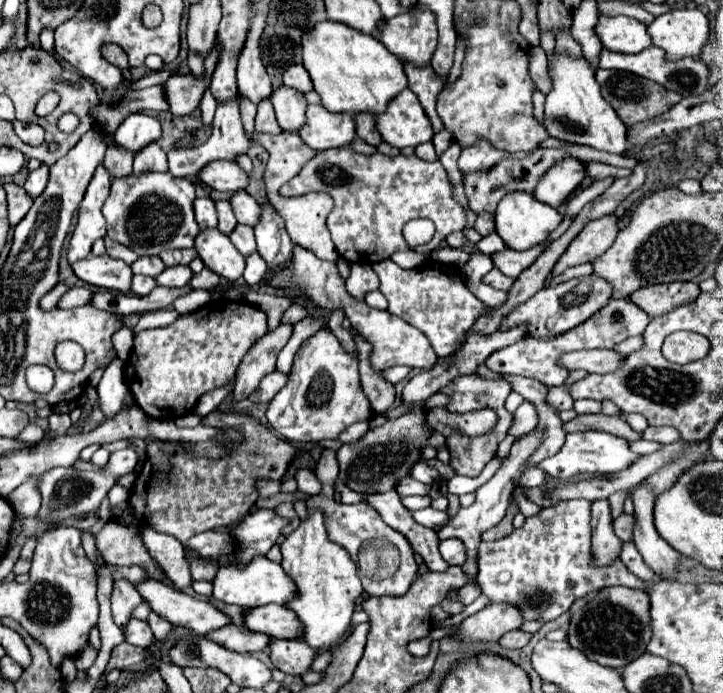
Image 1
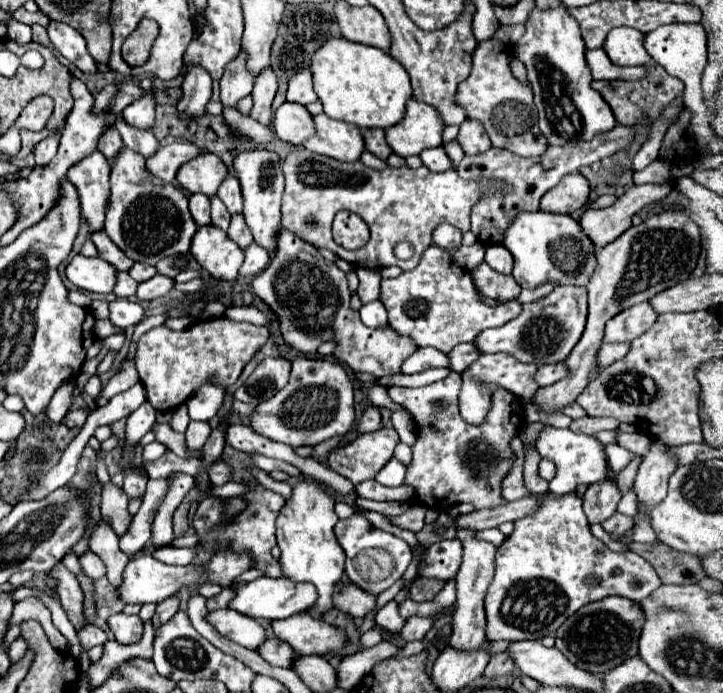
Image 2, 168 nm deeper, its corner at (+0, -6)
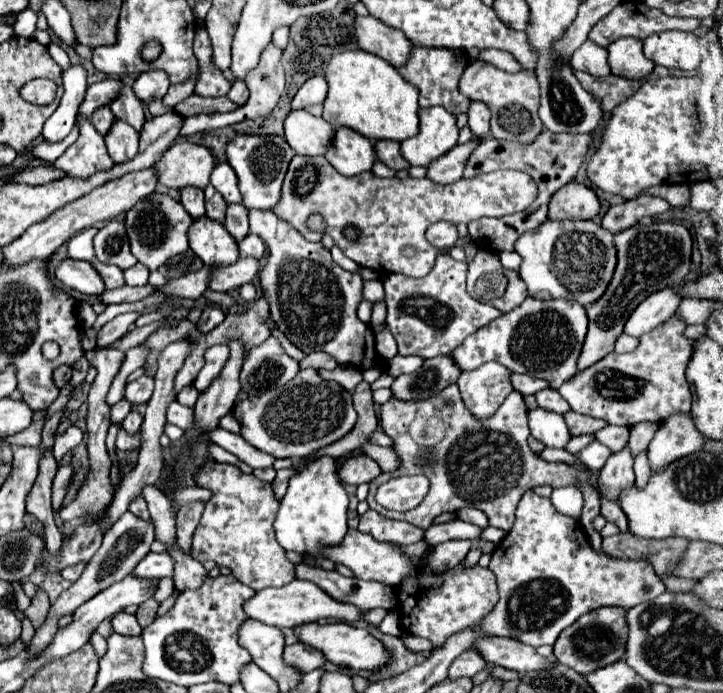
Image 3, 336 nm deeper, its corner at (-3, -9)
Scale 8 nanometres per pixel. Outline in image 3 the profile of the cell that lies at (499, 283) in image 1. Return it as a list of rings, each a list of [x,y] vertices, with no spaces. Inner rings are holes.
[[[479,248],[475,260],[469,264],[467,292],[501,312],[511,312],[511,308],[517,308],[527,298],[527,288],[519,280],[519,274],[503,268],[497,252],[485,248]]]

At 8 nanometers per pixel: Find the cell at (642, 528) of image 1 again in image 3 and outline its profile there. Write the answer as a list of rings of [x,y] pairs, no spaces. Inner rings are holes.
[[[673,414],[663,422],[649,444],[651,470],[665,468],[673,460],[703,448],[707,438],[695,428],[691,414]]]

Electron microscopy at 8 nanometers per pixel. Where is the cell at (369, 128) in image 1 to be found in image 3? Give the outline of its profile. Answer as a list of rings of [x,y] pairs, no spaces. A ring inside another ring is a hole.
[[[393,140],[375,142],[375,152],[377,152],[377,158],[383,164],[387,164],[391,170],[409,170],[411,166],[401,154],[401,144],[395,144]]]

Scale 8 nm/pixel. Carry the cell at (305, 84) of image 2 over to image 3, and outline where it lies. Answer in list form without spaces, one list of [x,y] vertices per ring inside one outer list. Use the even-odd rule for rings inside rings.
[[[313,76],[295,94],[291,108],[305,108],[311,104],[323,104],[327,96],[327,80],[323,76]]]

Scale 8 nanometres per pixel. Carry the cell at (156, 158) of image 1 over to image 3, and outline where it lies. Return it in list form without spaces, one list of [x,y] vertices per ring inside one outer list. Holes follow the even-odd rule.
[[[123,84],[119,96],[111,102],[111,110],[117,118],[127,120],[135,130],[141,130],[141,126],[145,122],[143,104],[139,104],[139,98],[135,96],[135,92],[131,92],[129,84]]]

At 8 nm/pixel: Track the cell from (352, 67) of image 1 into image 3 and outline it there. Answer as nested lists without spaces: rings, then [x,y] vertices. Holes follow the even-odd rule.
[[[355,50],[355,52],[341,52],[337,56],[331,58],[325,78],[329,82],[329,94],[325,100],[325,108],[323,108],[323,118],[333,124],[335,128],[345,126],[351,128],[355,132],[359,132],[361,136],[369,138],[369,140],[407,140],[411,136],[417,134],[419,128],[419,118],[417,118],[417,88],[413,84],[407,84],[403,80],[403,76],[399,76],[399,72],[385,60],[381,60],[375,54],[367,54],[363,50]]]

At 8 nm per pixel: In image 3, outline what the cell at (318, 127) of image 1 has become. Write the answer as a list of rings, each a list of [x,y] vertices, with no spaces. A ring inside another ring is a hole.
[[[337,128],[325,158],[343,176],[357,176],[361,172],[367,172],[377,160],[373,142],[359,136],[351,128]]]

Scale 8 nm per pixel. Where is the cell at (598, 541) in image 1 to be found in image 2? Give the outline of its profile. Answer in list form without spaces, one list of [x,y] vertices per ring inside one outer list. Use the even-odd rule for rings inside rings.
[[[612,479],[594,483],[584,493],[584,513],[588,517],[588,523],[602,523],[612,513],[616,513],[616,505],[620,501],[620,491]]]

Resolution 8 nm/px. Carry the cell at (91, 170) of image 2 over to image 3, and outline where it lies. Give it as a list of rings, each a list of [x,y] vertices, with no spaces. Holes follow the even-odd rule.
[[[77,116],[77,126],[79,138],[55,160],[55,166],[65,170],[67,176],[77,178],[89,178],[99,170],[109,170],[113,160],[107,154],[103,136],[95,132],[95,126],[85,116]]]

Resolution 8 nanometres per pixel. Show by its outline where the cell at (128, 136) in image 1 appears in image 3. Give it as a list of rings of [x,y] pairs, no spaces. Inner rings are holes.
[[[151,70],[151,72],[143,72],[135,84],[133,84],[133,90],[137,94],[137,98],[143,102],[143,104],[149,104],[151,100],[159,100],[167,94],[169,90],[169,80],[167,80],[167,74],[163,70]]]

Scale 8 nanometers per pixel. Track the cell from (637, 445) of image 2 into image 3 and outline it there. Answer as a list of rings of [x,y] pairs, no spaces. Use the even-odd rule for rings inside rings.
[[[605,426],[603,430],[595,432],[595,438],[605,444],[611,452],[619,452],[621,448],[627,446],[629,438],[629,428],[627,426]]]

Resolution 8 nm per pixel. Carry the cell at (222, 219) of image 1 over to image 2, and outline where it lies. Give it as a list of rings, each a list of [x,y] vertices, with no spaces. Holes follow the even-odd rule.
[[[212,197],[212,225],[226,231],[230,225],[230,213],[228,209],[224,209],[224,203],[218,197]]]

